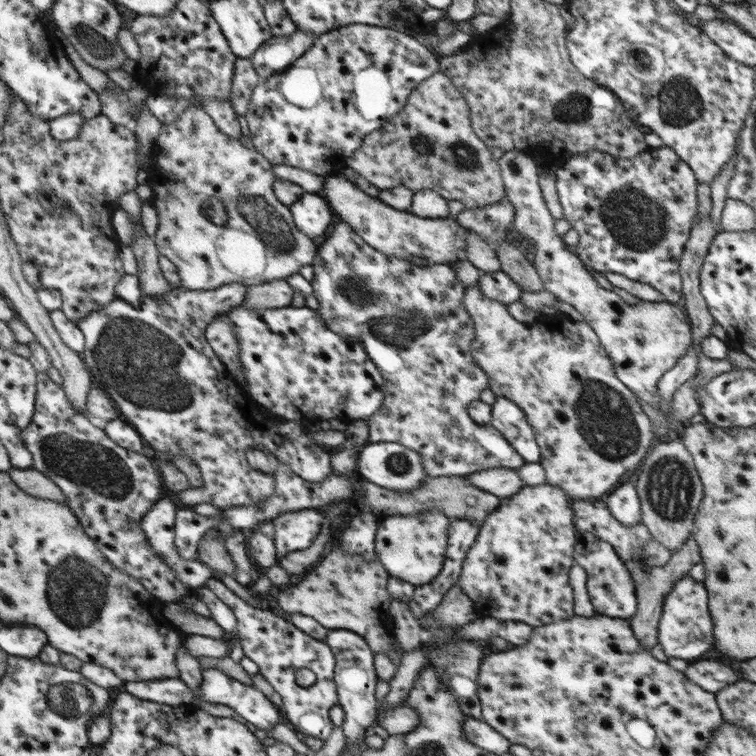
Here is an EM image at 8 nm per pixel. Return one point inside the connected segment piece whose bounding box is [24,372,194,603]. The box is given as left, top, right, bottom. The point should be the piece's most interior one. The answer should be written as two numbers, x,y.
106,485

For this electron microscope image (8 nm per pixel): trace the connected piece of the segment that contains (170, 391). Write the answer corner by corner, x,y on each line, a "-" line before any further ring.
244,283
224,284
209,291
186,290
176,286
166,294
166,298
150,298
144,294
138,303
114,299
106,307
92,311
88,318
76,322
85,338
85,351
81,354
89,372
110,398
118,414
125,416
129,424
135,426
140,436
158,452
168,456
188,456
201,471
203,486
189,488
179,494
184,505
200,503
213,504
218,508
250,506
264,502
276,492
276,481
272,474
264,474
250,466
246,459
246,447
236,450
236,442
256,442
280,462
288,465
295,474
310,483
324,483
332,470
332,451
316,444
298,421
288,421
268,412
256,410
254,400
240,411
236,392
241,391
232,373
214,353
205,337
205,330
220,314
242,304
246,298
247,285

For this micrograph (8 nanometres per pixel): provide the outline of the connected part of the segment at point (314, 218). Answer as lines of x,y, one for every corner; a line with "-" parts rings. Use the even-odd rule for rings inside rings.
305,192
289,209
296,227
312,239
322,236
332,222
333,211
322,194

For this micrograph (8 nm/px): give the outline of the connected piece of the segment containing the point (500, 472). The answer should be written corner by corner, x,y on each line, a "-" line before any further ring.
487,468
467,475
465,480
479,490
506,499
524,488
523,481
515,471
516,469
508,468

